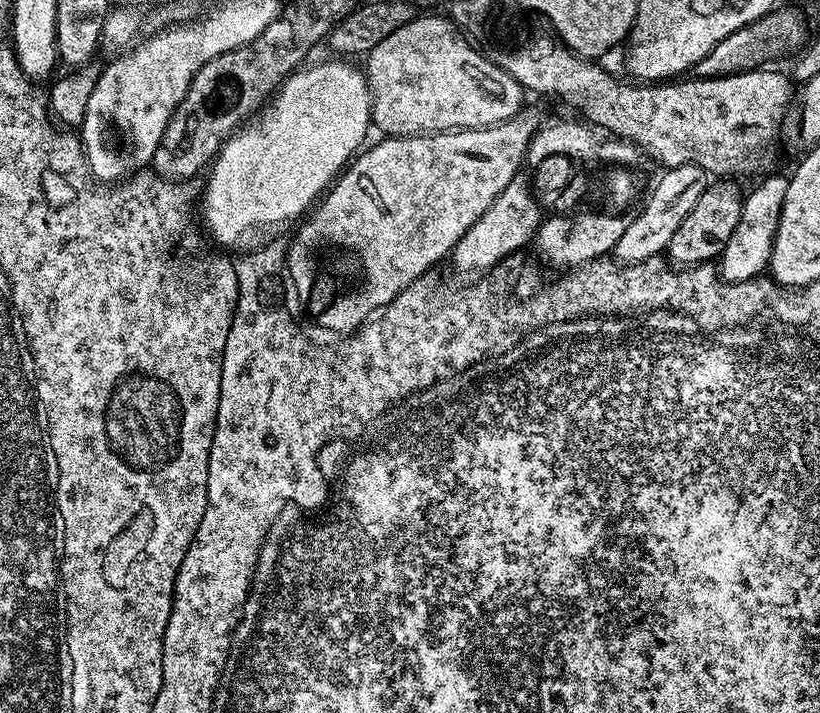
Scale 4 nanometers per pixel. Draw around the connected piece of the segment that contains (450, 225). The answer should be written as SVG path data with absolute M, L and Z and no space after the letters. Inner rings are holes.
M524 106L503 124L495 124L489 128L462 128L450 132L434 132L418 136L390 136L380 138L373 148L365 147L341 171L335 183L327 189L323 199L315 205L311 215L299 225L301 228L297 230L296 237L293 238L292 245L288 248L286 276L288 272L293 286L296 287L297 298L308 307L309 314L314 319L320 320L322 327L329 328L332 332L340 332L336 334L351 334L369 317L383 310L403 288L409 288L419 276L425 275L431 269L428 268L431 264L438 263L443 256L445 259L455 248L456 243L466 234L466 230L470 230L470 226L474 226L474 222L478 222L478 218L482 218L482 214L486 214L486 210L490 210L490 202L494 202L494 198L498 198L498 194L502 194L502 190L506 190L506 186L510 186L510 182L521 171L520 163L522 165L525 163L528 144L532 141L532 136L541 123L541 117L536 117L535 110Z

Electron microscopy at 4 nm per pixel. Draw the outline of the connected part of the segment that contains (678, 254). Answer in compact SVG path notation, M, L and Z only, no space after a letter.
M728 182L709 183L702 198L694 202L694 210L690 210L690 214L682 218L682 226L674 230L674 238L670 238L666 249L667 259L673 265L695 266L715 261L724 248L724 243L730 238L730 234L734 234L734 226L738 226L738 218L742 214L744 202L742 192L739 192L734 185L724 183Z

